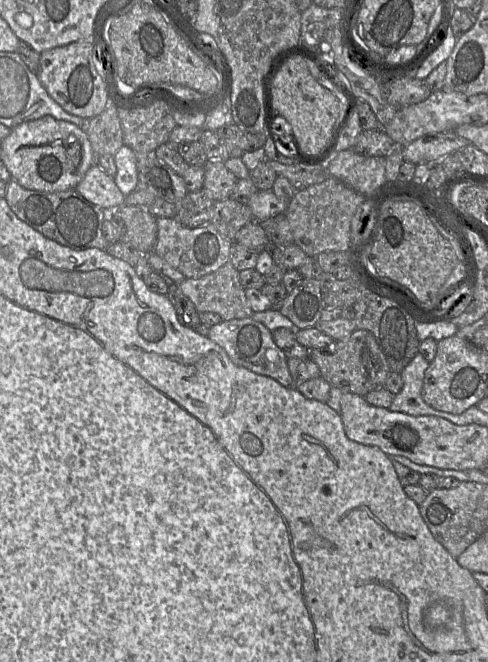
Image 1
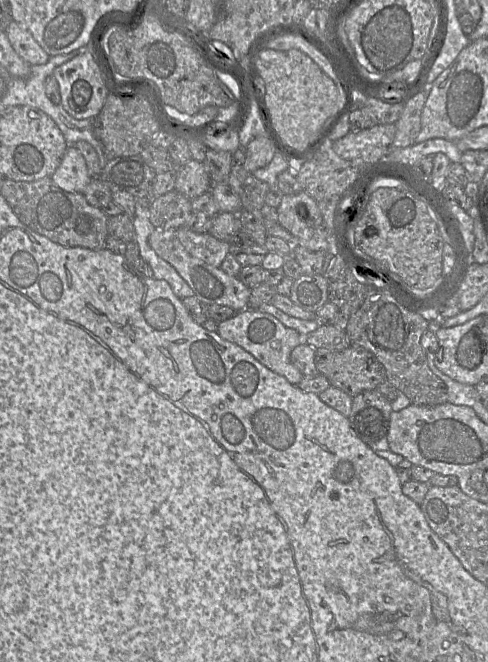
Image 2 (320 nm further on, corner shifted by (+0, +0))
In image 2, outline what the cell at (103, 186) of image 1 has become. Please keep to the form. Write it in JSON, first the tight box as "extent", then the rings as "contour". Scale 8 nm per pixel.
{"extent":[50,145,92,194],"contour":[[[68,145],[58,168],[50,178],[62,190],[82,194],[92,180],[84,157],[74,145]]]}

